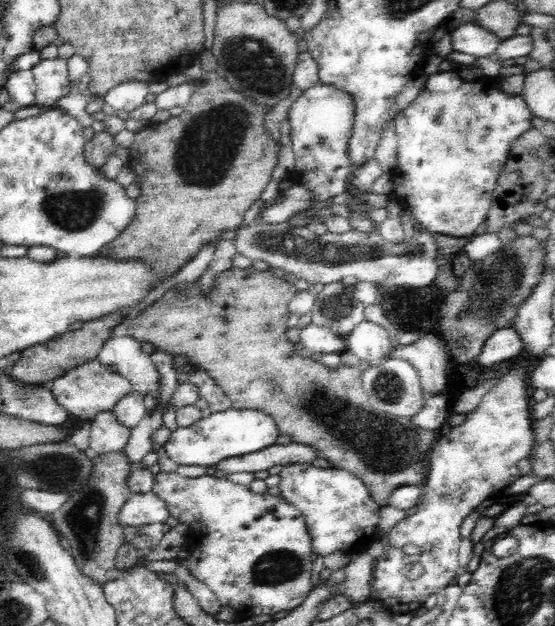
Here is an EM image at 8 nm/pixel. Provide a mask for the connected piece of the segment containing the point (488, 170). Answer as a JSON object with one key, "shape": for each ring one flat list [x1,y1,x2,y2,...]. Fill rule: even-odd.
{"shape":[[455,70,428,75,425,88,419,96,394,118,398,147,396,165,390,176,396,198,406,206,414,220,429,232,451,237,465,236,467,243,463,251,470,262,483,262,485,256,497,252,503,242,496,234,478,236,476,229,486,220,494,186,505,166,510,143,523,131,529,130,534,117,520,95,506,94,498,87,489,88,485,79,467,82]]}

